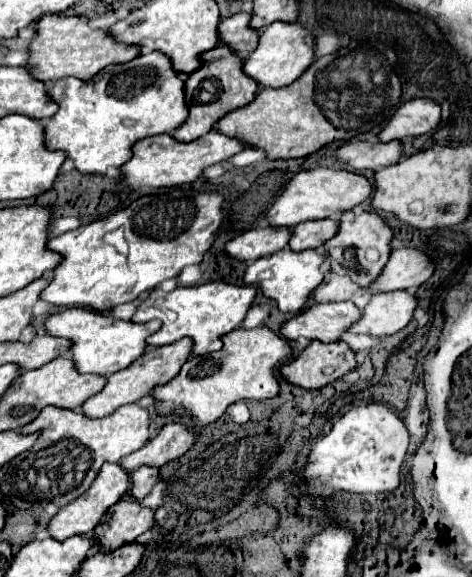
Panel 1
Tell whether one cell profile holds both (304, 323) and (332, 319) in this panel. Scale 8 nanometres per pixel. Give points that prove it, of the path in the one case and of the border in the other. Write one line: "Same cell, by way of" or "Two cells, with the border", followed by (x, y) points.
Same cell, by way of (318, 323)

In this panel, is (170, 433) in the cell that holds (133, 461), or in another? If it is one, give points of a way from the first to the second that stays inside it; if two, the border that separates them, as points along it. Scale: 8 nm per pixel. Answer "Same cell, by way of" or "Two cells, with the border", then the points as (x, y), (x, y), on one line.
Same cell, by way of (153, 452)

